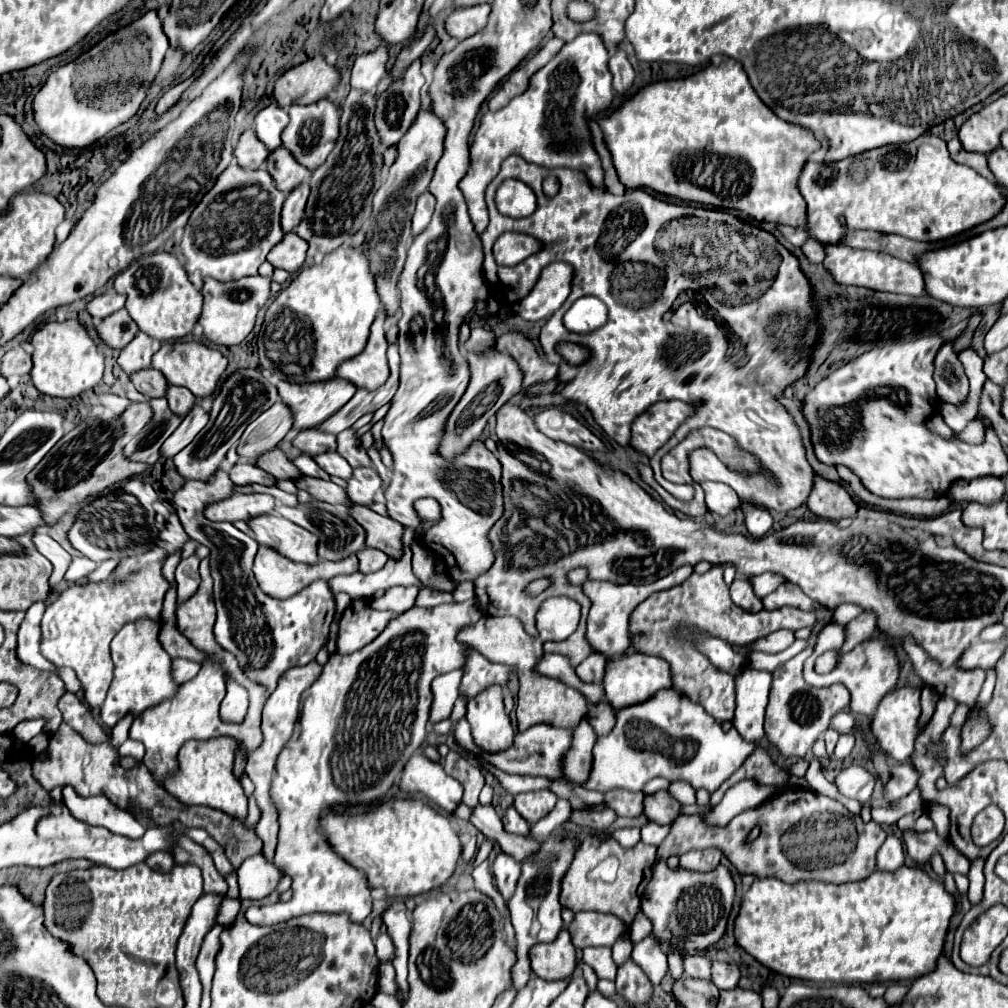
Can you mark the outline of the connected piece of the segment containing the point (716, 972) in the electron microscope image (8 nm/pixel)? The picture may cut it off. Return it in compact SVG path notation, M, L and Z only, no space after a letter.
M714 961L714 965L712 965L712 983L718 989L734 989L734 987L738 987L740 977L742 975L740 975L736 965Z

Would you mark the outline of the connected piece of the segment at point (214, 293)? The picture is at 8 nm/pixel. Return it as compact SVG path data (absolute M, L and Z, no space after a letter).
M254 275L222 283L212 277L206 277L202 295L204 295L204 309L198 323L204 327L204 335L218 345L238 345L252 331L256 313L270 297L270 279Z

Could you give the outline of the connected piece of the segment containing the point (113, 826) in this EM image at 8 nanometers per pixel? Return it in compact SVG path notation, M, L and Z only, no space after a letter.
M64 787L62 795L64 795L64 803L70 809L70 813L76 815L80 821L106 827L112 833L120 833L120 835L126 835L126 837L132 837L132 839L142 837L144 831L146 831L146 827L142 823L138 823L134 819L134 815L118 809L104 795L80 797L72 787Z

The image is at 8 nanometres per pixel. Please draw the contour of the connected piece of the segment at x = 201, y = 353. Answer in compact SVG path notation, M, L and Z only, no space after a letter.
M174 341L174 343L162 343L162 347L152 357L152 367L158 369L172 385L180 385L190 389L196 397L212 395L220 375L224 373L228 361L218 349L210 349L204 343L196 341Z

